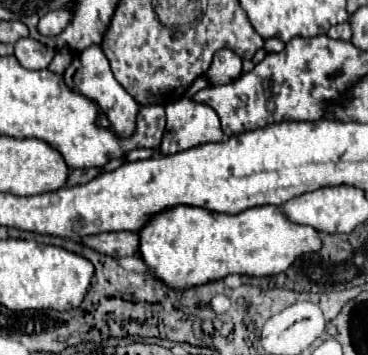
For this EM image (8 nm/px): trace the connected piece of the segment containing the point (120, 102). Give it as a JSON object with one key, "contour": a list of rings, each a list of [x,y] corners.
{"contour":[[[91,45],[91,47],[83,49],[81,53],[77,53],[73,57],[71,65],[65,69],[63,77],[65,77],[65,85],[69,89],[93,99],[101,107],[101,111],[111,119],[111,125],[115,127],[115,133],[119,137],[127,137],[135,131],[135,117],[139,111],[139,103],[113,77],[113,71],[109,67],[109,59],[105,57],[101,45]]]}

